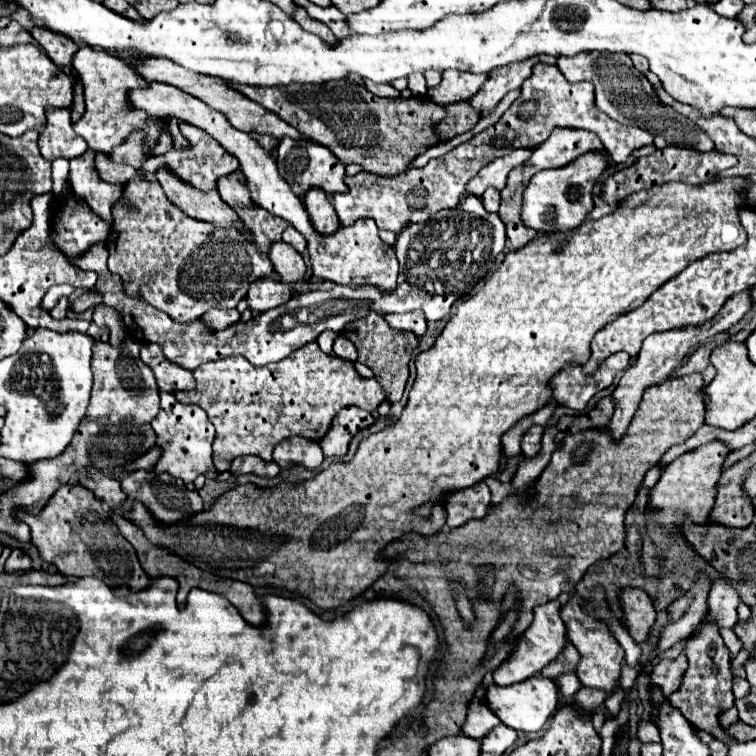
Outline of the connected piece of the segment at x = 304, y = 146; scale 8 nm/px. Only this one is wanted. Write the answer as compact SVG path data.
M283 138L279 148L277 148L277 162L279 162L279 172L283 174L283 178L289 182L291 190L303 198L303 194L307 190L321 188L325 194L337 194L337 192L345 192L347 186L343 182L345 176L345 166L341 162L337 162L337 158L333 158L331 150L325 150L325 146L313 142L313 140L291 140L291 138Z

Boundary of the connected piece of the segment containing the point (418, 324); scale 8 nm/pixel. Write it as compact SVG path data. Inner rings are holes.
M411 310L405 313L386 313L385 320L391 328L399 328L399 330L413 330L419 338L425 334L427 330L427 320L425 314L421 314L419 310Z

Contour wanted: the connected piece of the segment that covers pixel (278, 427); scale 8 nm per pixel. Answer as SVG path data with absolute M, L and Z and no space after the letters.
M307 342L289 354L289 358L269 366L257 368L241 356L231 356L201 364L193 376L197 386L173 396L183 404L197 404L207 412L217 430L213 442L213 464L217 472L229 470L231 460L237 456L259 456L271 462L277 442L291 436L319 442L343 406L359 406L375 412L385 398L375 378L361 378L351 362L321 352L317 342Z

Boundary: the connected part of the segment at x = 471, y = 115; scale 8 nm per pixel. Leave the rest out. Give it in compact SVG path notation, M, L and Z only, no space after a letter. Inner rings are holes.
M469 100L449 104L449 106L445 106L445 112L447 112L447 116L435 126L441 142L447 142L455 136L469 132L471 128L475 128L475 124L481 118L481 114L477 114L477 110L473 110L473 106L469 106Z

